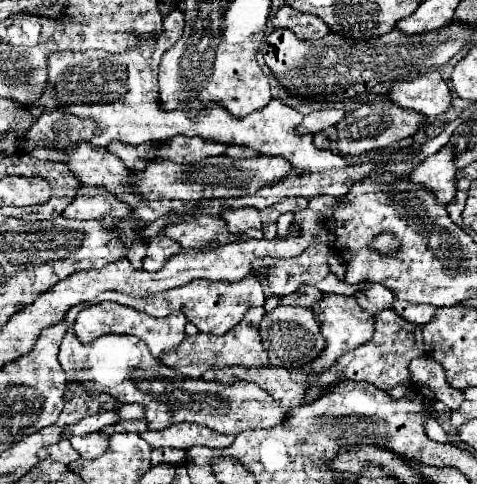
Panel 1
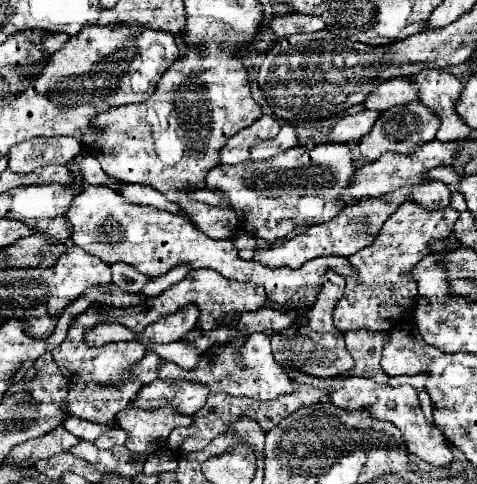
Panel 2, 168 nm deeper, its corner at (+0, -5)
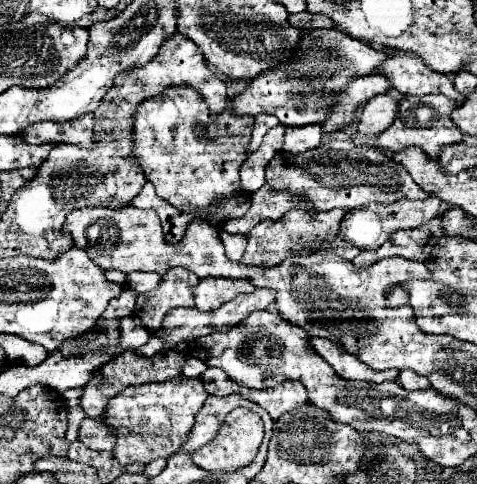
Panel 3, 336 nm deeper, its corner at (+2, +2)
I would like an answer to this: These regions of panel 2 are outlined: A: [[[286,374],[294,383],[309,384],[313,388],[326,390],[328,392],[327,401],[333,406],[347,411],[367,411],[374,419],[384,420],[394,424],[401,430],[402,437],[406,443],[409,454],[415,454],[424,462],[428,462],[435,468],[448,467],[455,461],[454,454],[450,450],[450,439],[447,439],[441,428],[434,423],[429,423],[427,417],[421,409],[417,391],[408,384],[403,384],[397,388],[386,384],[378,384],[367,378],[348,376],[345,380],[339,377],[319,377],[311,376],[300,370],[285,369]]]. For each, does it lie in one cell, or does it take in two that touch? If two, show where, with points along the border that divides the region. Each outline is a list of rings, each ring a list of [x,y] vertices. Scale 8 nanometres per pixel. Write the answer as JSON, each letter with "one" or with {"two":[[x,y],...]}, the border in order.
{"A":"one"}

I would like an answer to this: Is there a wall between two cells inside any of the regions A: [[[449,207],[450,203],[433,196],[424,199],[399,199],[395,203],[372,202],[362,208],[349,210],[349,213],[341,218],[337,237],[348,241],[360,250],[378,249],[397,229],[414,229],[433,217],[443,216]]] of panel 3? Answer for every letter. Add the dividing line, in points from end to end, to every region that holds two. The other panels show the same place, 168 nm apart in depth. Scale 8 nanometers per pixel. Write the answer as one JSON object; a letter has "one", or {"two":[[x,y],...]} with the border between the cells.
{"A":"one"}

